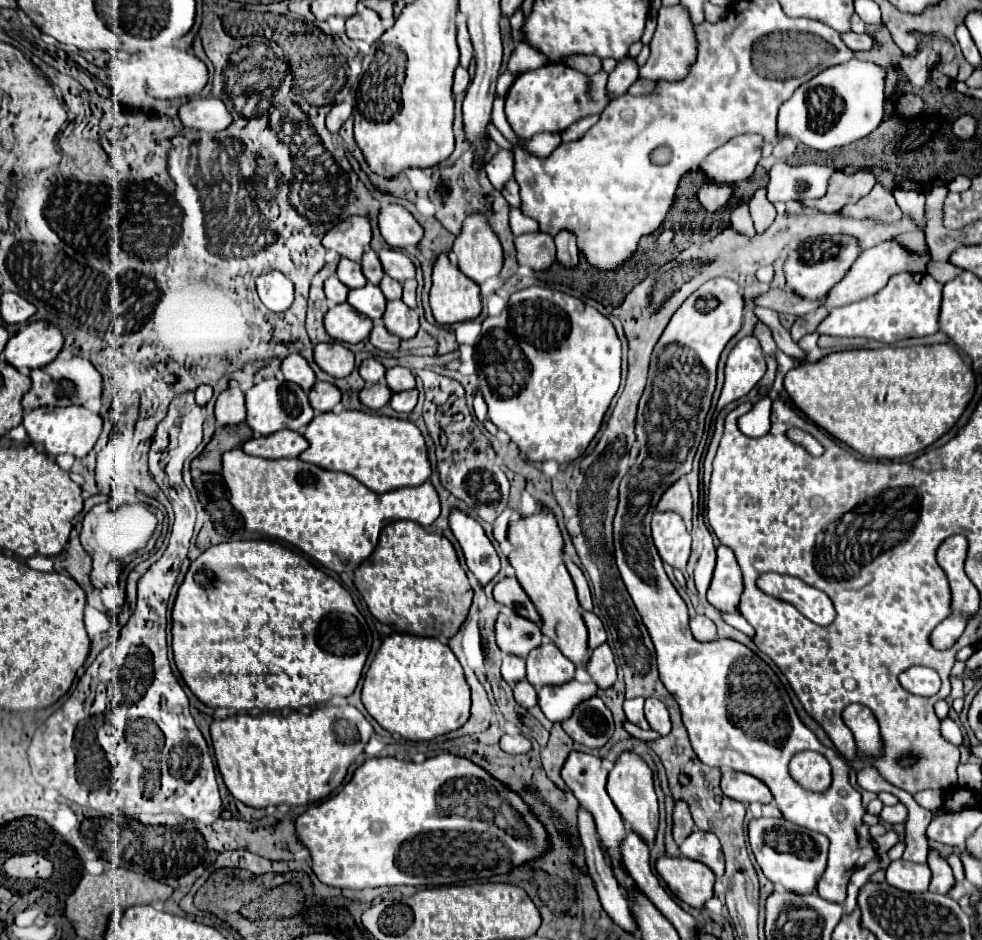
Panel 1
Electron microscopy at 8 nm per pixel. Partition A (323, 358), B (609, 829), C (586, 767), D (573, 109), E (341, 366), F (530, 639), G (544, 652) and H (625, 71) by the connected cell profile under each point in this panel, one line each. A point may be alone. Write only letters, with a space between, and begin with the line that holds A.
A E
B C
D
F
G
H

